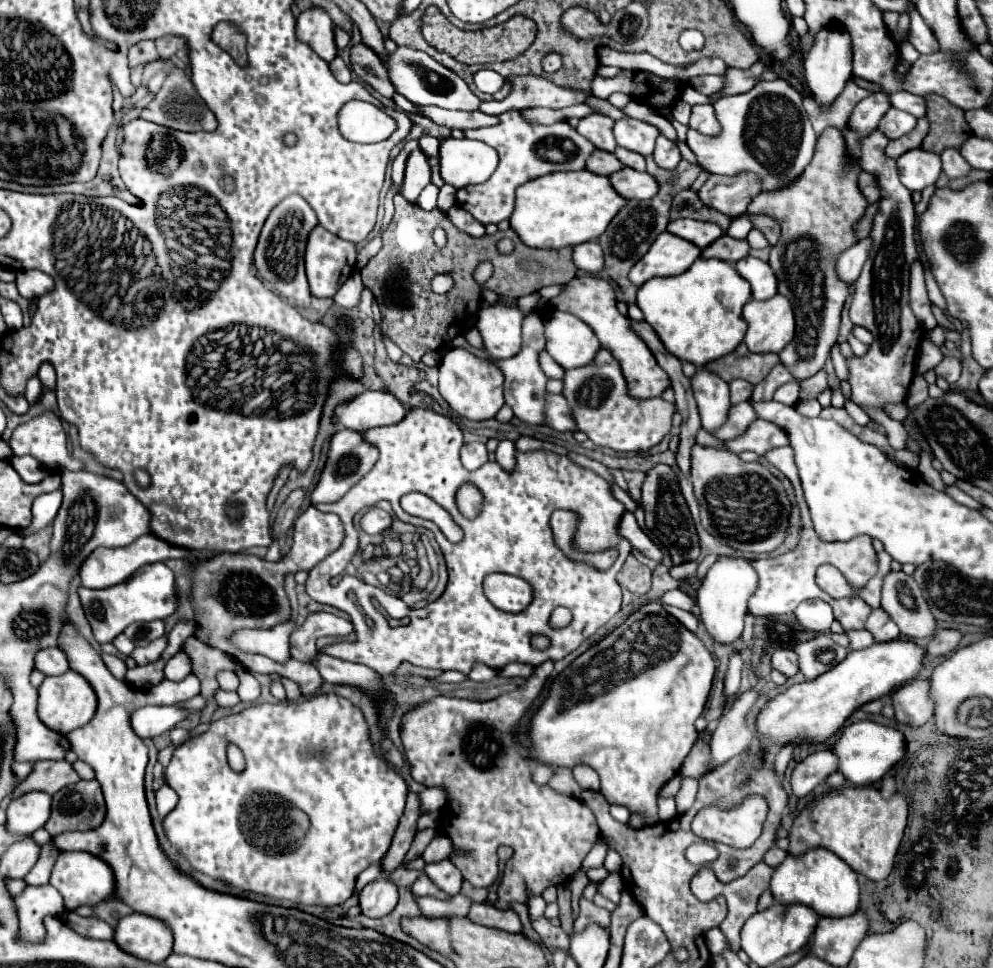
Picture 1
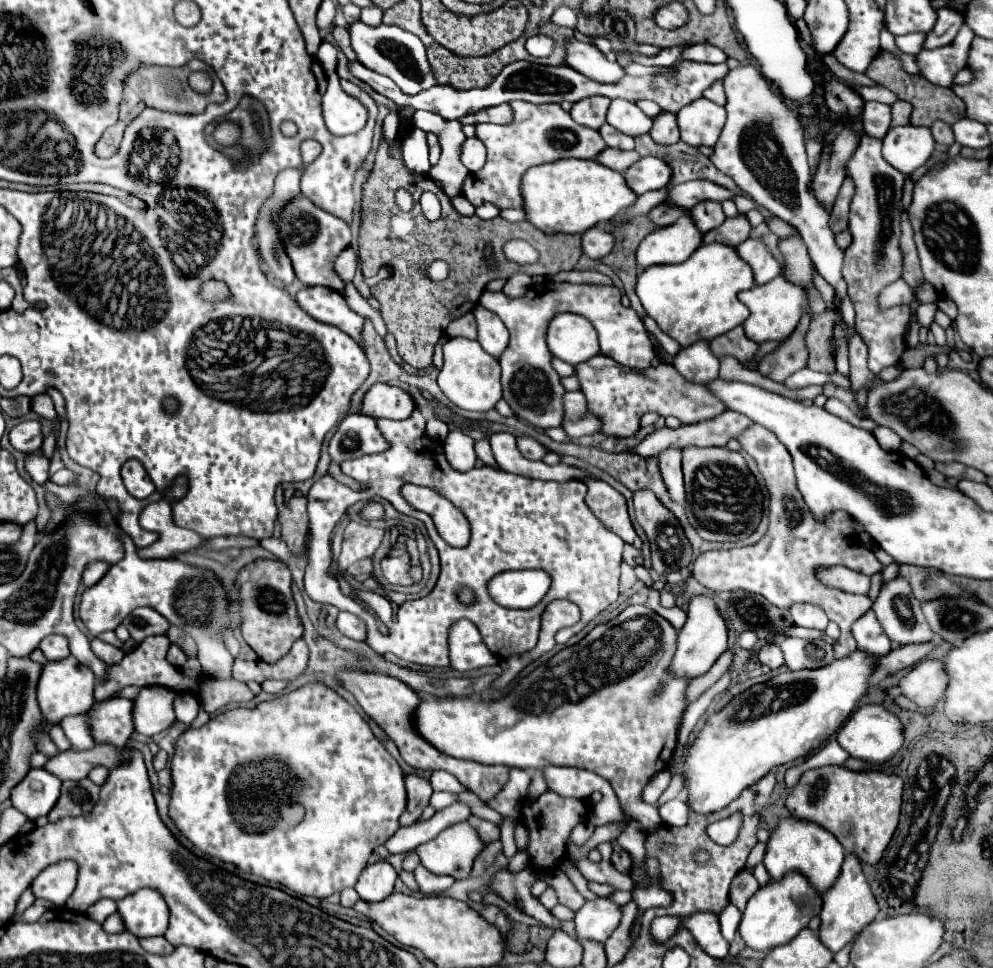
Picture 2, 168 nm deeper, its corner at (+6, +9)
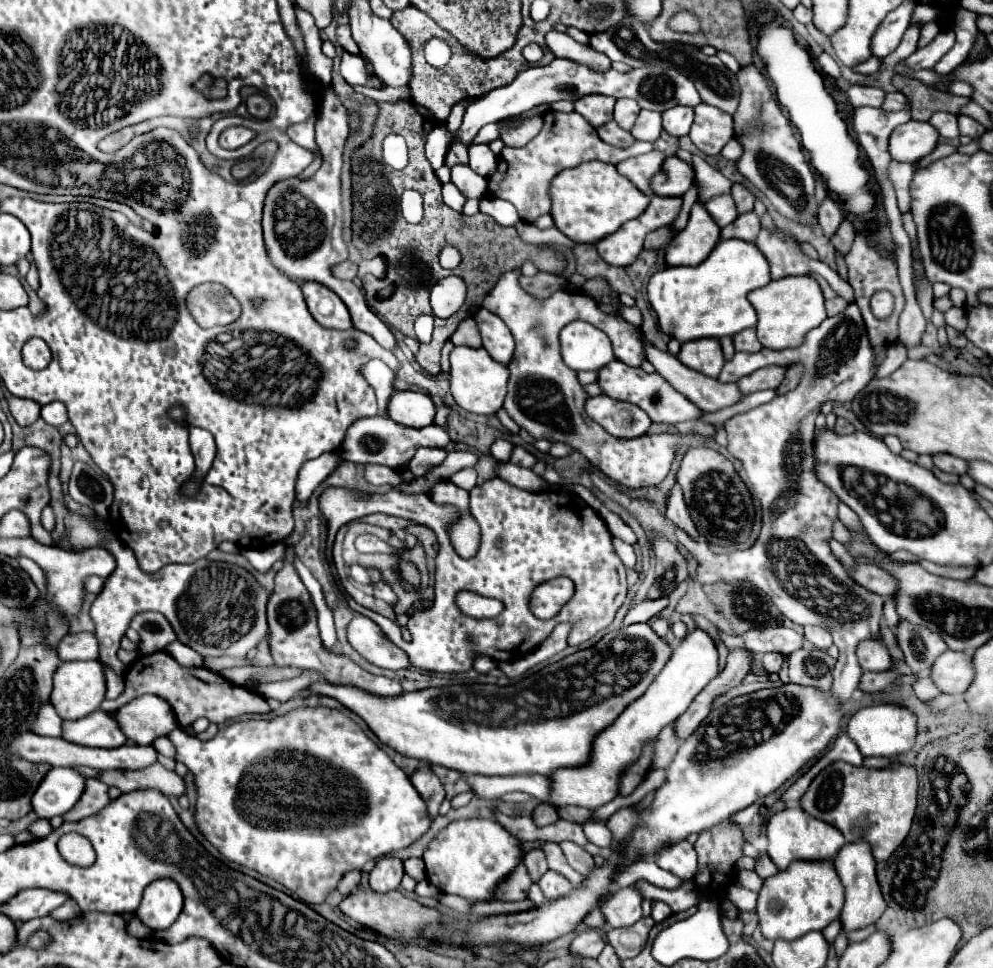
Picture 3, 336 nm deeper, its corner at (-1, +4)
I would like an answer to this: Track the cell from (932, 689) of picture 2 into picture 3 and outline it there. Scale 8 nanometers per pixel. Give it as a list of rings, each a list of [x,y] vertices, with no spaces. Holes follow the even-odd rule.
[[[945,651],[931,669],[931,679],[939,687],[941,693],[961,695],[969,689],[975,669],[971,663],[971,655],[963,651]]]

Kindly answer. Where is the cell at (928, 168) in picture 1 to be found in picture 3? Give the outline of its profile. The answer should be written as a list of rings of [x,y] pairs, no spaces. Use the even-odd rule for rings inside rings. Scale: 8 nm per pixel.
[[[907,121],[893,129],[889,137],[889,153],[897,161],[915,163],[929,155],[939,141],[937,129],[927,121]]]

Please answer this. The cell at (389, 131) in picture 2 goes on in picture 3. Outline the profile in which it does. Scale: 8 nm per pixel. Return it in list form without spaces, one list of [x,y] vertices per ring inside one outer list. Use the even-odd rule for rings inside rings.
[[[352,85],[356,92],[359,92],[365,97],[371,97],[375,101],[387,101],[387,103],[395,103],[399,99],[409,99],[409,89],[391,89],[391,87],[385,87],[385,89],[369,89],[369,87]]]

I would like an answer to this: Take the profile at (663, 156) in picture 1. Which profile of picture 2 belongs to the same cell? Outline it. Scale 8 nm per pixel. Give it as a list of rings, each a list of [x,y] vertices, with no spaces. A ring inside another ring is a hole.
[[[670,112],[658,114],[658,118],[654,120],[654,126],[650,130],[650,136],[660,146],[676,144],[680,140],[680,132],[678,132],[678,124],[676,124],[676,114],[670,114]]]

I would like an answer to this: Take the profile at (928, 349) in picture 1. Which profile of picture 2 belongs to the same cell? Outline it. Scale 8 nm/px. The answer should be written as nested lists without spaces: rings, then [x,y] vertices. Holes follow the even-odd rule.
[[[920,304],[916,308],[916,320],[922,328],[930,328],[932,320],[934,320],[934,312],[936,312],[936,304]]]

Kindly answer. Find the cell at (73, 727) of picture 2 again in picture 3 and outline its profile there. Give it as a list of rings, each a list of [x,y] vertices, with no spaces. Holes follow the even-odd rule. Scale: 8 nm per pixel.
[[[51,701],[41,703],[41,707],[37,711],[37,721],[33,721],[33,725],[31,725],[31,733],[59,737],[59,729],[61,729],[61,719],[57,717]]]

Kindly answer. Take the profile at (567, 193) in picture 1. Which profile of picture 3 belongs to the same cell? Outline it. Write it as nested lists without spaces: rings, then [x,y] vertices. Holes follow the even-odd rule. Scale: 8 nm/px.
[[[589,161],[559,173],[559,177],[551,181],[551,199],[555,227],[575,243],[597,243],[605,239],[623,223],[637,219],[651,201],[651,197],[641,193],[627,177],[619,175],[615,165],[601,161]]]

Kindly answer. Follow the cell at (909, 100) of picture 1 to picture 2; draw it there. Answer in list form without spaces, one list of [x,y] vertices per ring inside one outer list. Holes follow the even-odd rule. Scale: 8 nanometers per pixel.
[[[864,86],[864,88],[856,88],[856,92],[864,100],[876,100],[876,102],[884,102],[884,104],[890,104],[890,106],[894,102],[898,102],[898,96],[884,86]]]

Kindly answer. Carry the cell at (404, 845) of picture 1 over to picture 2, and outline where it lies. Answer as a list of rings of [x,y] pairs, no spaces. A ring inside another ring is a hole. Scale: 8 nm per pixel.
[[[410,774],[406,776],[406,792],[408,792],[408,804],[400,816],[400,826],[412,826],[420,818],[422,810],[428,806],[428,800],[432,796],[432,786],[426,778]]]

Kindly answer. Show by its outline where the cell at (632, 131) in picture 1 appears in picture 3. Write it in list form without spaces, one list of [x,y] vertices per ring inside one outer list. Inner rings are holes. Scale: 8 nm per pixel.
[[[617,99],[615,103],[615,121],[621,129],[629,131],[635,125],[635,119],[639,115],[639,105],[635,99]]]

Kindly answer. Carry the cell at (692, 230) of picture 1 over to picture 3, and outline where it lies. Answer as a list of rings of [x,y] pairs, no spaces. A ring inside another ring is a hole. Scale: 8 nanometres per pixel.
[[[715,195],[715,197],[711,197],[705,203],[705,209],[711,213],[711,217],[715,219],[715,223],[719,227],[729,225],[739,215],[737,207],[735,207],[735,201],[733,201],[731,195]]]

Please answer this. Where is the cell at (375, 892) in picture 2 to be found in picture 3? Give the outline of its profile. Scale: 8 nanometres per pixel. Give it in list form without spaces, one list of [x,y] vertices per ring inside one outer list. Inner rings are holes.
[[[383,857],[375,863],[373,871],[369,873],[371,889],[377,893],[387,893],[399,887],[403,877],[403,861],[397,857]]]

